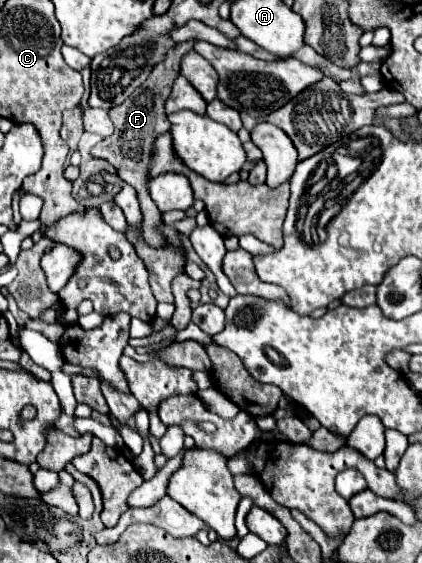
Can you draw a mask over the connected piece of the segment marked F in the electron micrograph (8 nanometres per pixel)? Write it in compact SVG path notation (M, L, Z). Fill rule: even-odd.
M186 41L186 43L176 43L164 57L164 61L160 61L150 77L138 87L138 91L132 93L132 97L128 97L122 105L116 105L112 107L108 113L110 113L110 119L114 121L114 133L106 139L102 139L94 149L92 149L92 155L94 157L102 157L106 161L110 161L120 179L126 181L128 185L132 185L138 193L138 199L140 199L140 209L142 209L142 215L144 215L144 221L148 221L148 229L144 229L144 241L148 241L150 247L160 247L164 243L164 237L158 233L160 225L162 225L162 219L160 219L160 211L158 207L154 205L154 201L150 199L148 195L148 187L146 187L146 175L148 175L148 159L150 159L150 151L152 151L152 141L156 135L160 133L166 133L170 129L170 121L166 119L166 113L164 113L164 101L168 99L170 95L170 89L172 89L172 83L174 79L180 75L180 59L184 53L188 53L192 47L194 47L196 41Z

